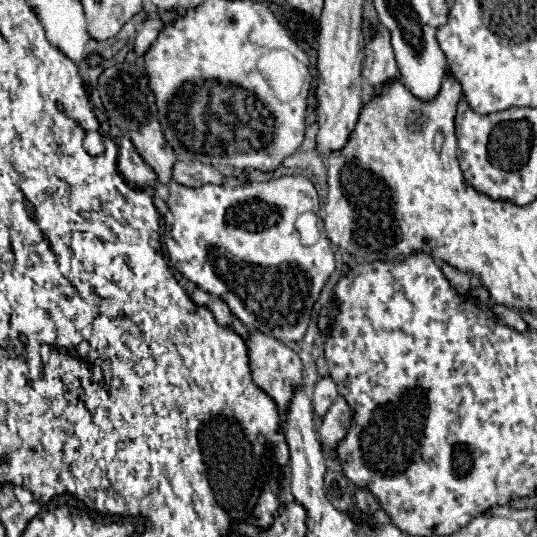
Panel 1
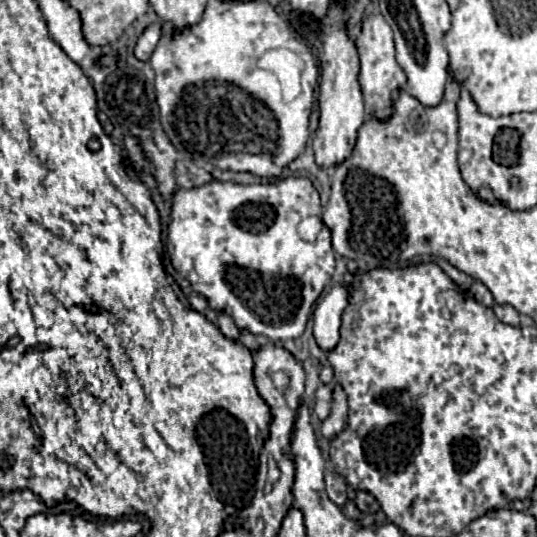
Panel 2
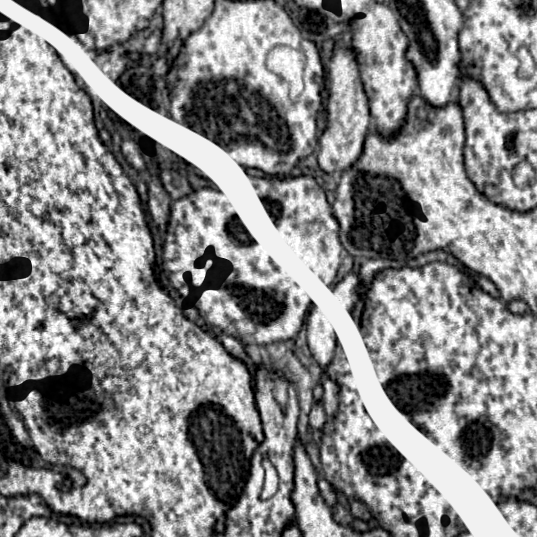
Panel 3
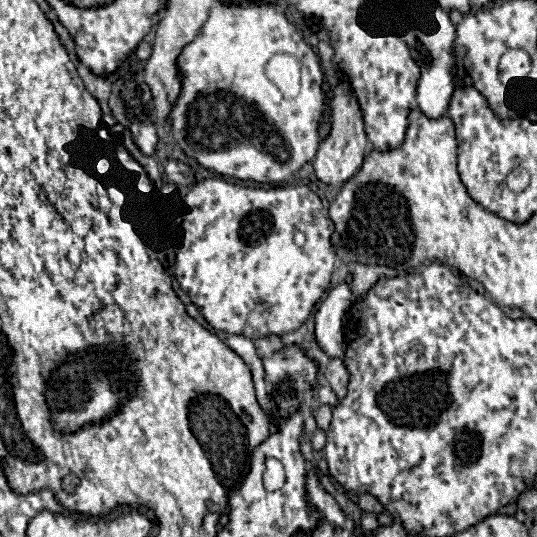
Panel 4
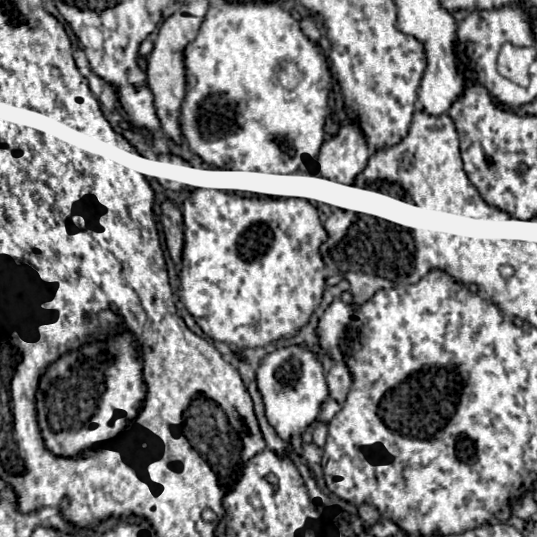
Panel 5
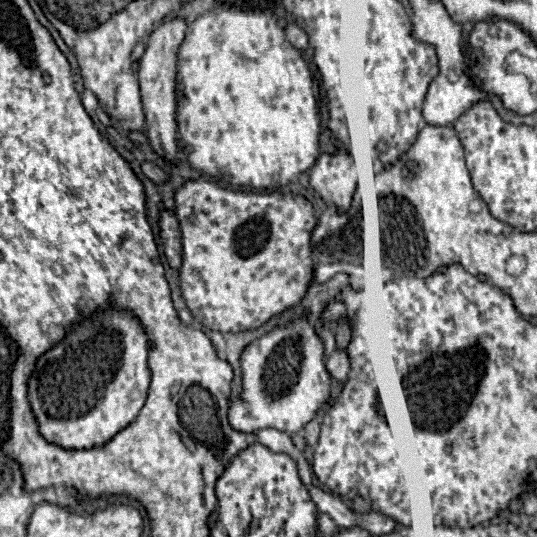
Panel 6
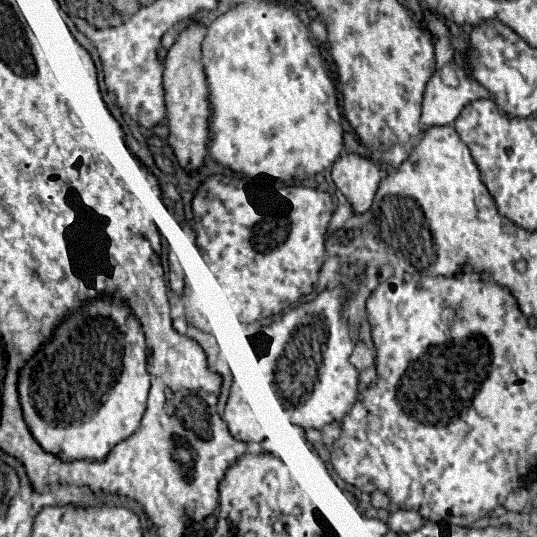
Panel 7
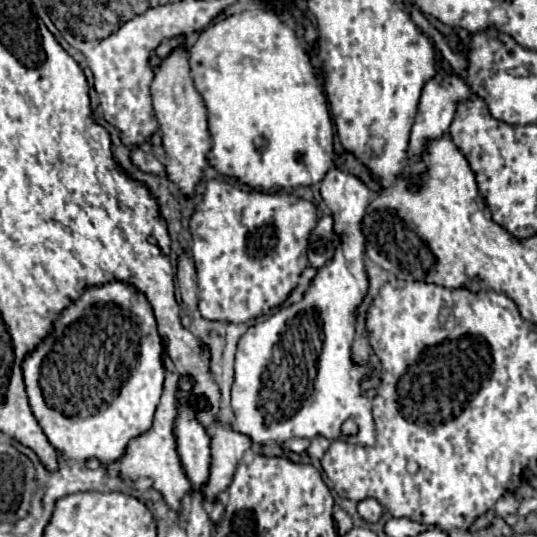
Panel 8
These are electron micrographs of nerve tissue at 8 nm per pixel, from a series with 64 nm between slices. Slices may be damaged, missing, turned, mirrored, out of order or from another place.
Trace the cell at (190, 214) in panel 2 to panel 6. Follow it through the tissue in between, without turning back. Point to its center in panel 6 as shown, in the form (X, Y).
(247, 256)

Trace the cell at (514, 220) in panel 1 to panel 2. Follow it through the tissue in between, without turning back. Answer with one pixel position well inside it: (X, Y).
(404, 183)

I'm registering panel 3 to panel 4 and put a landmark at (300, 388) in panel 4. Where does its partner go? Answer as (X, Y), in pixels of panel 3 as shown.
(294, 393)

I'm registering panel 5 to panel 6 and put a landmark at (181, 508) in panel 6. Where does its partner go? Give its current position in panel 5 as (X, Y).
(188, 518)

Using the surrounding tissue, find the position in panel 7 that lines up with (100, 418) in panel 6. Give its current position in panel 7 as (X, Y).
(97, 424)

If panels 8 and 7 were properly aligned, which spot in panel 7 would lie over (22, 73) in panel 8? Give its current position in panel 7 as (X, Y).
(11, 80)

